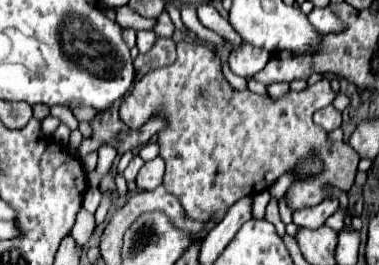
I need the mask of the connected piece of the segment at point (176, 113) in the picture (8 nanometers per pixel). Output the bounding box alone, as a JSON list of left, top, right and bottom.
[120,43,360,221]

